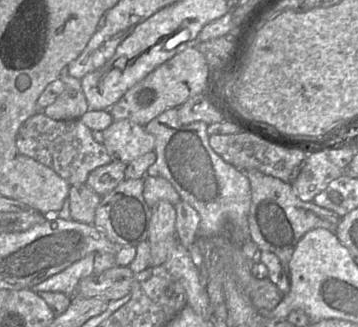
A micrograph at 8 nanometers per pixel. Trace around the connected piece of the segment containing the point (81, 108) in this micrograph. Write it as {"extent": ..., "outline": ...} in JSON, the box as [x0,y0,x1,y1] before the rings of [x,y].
{"extent":[43,72,89,120],"outline":[[[63,72],[60,78],[65,84],[64,91],[43,112],[54,120],[78,120],[89,110],[81,79],[74,78],[66,72]]]}

